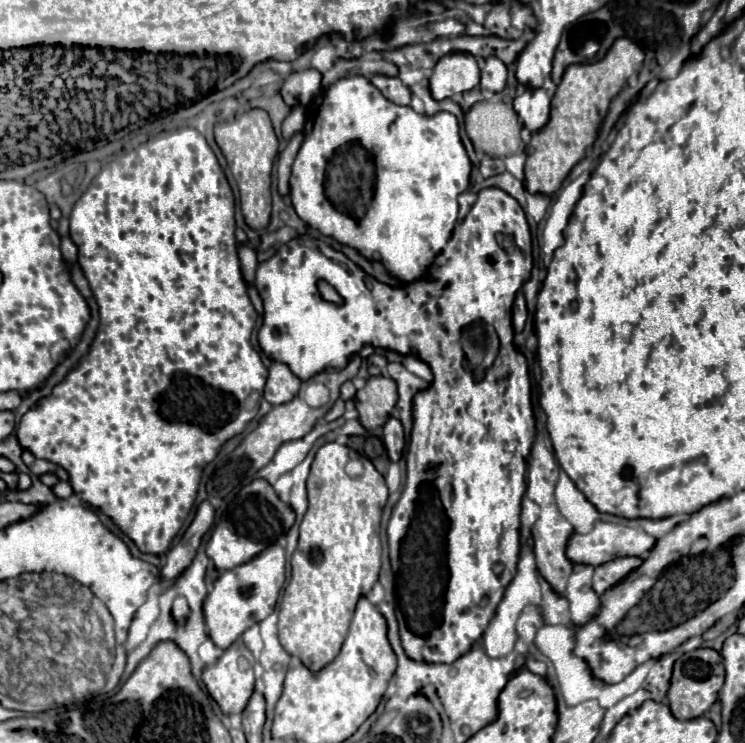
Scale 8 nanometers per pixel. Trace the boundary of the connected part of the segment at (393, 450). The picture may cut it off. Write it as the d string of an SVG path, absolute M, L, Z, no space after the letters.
M390 418L384 424L384 444L390 454L390 460L398 462L402 458L402 450L404 450L404 428L398 418Z

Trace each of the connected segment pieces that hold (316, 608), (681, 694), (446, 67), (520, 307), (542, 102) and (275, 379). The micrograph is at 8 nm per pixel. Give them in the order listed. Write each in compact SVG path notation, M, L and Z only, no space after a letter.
M328 442L316 452L308 476L310 506L300 524L298 548L292 556L292 580L284 590L278 614L280 644L312 672L336 658L356 602L378 582L380 516L386 498L384 476L366 457L350 453L348 446L338 442Z
M698 648L682 654L674 662L674 672L672 672L670 690L668 690L672 714L678 720L690 720L690 718L702 716L718 700L718 692L722 684L724 684L724 664L722 664L722 656L716 650Z
M446 54L434 66L430 78L430 94L434 100L444 100L460 92L468 92L480 84L480 70L472 54Z
M518 296L515 300L516 302L514 302L512 308L512 324L514 332L522 332L528 317L526 301L524 300L524 296Z
M542 88L522 90L514 100L514 110L520 116L524 128L538 132L550 120L550 98Z
M274 362L270 366L270 376L264 388L264 398L274 406L290 402L298 394L300 384L302 384L300 378L292 374L292 370L286 364Z

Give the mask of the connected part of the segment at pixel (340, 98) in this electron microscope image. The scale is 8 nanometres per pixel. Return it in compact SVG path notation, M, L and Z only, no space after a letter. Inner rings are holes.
M352 76L328 86L308 104L304 144L292 164L290 200L296 214L312 228L320 230L325 236L336 238L340 244L348 244L370 262L382 262L390 276L402 282L416 282L428 276L432 262L450 240L458 218L458 194L468 188L468 182L470 160L458 134L456 116L450 112L420 116L410 106L400 106L386 100L364 76ZM348 140L360 140L360 144L376 156L376 194L362 222L354 222L352 218L334 210L324 196L324 172L328 160L334 148Z

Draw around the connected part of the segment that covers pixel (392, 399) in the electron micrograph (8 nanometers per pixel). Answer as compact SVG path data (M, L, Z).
M384 376L368 378L366 386L356 392L354 402L360 414L360 424L366 430L374 430L382 426L396 404L396 382Z

